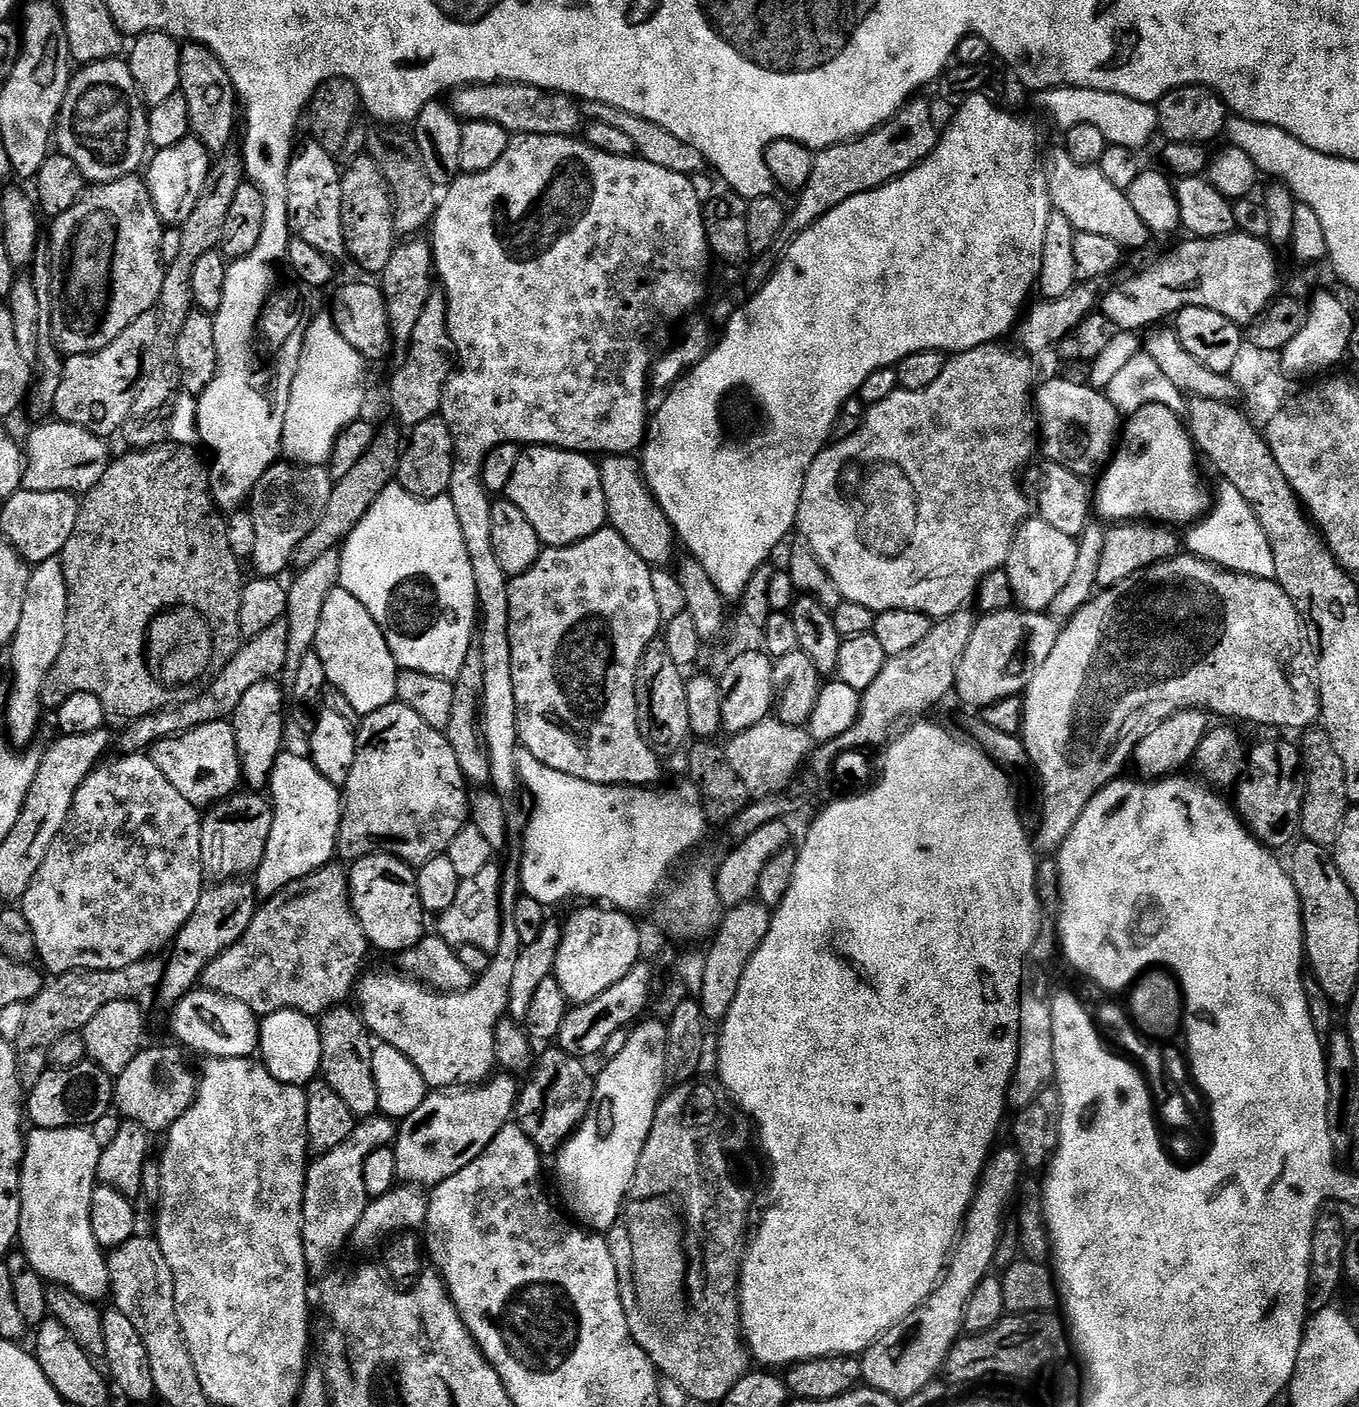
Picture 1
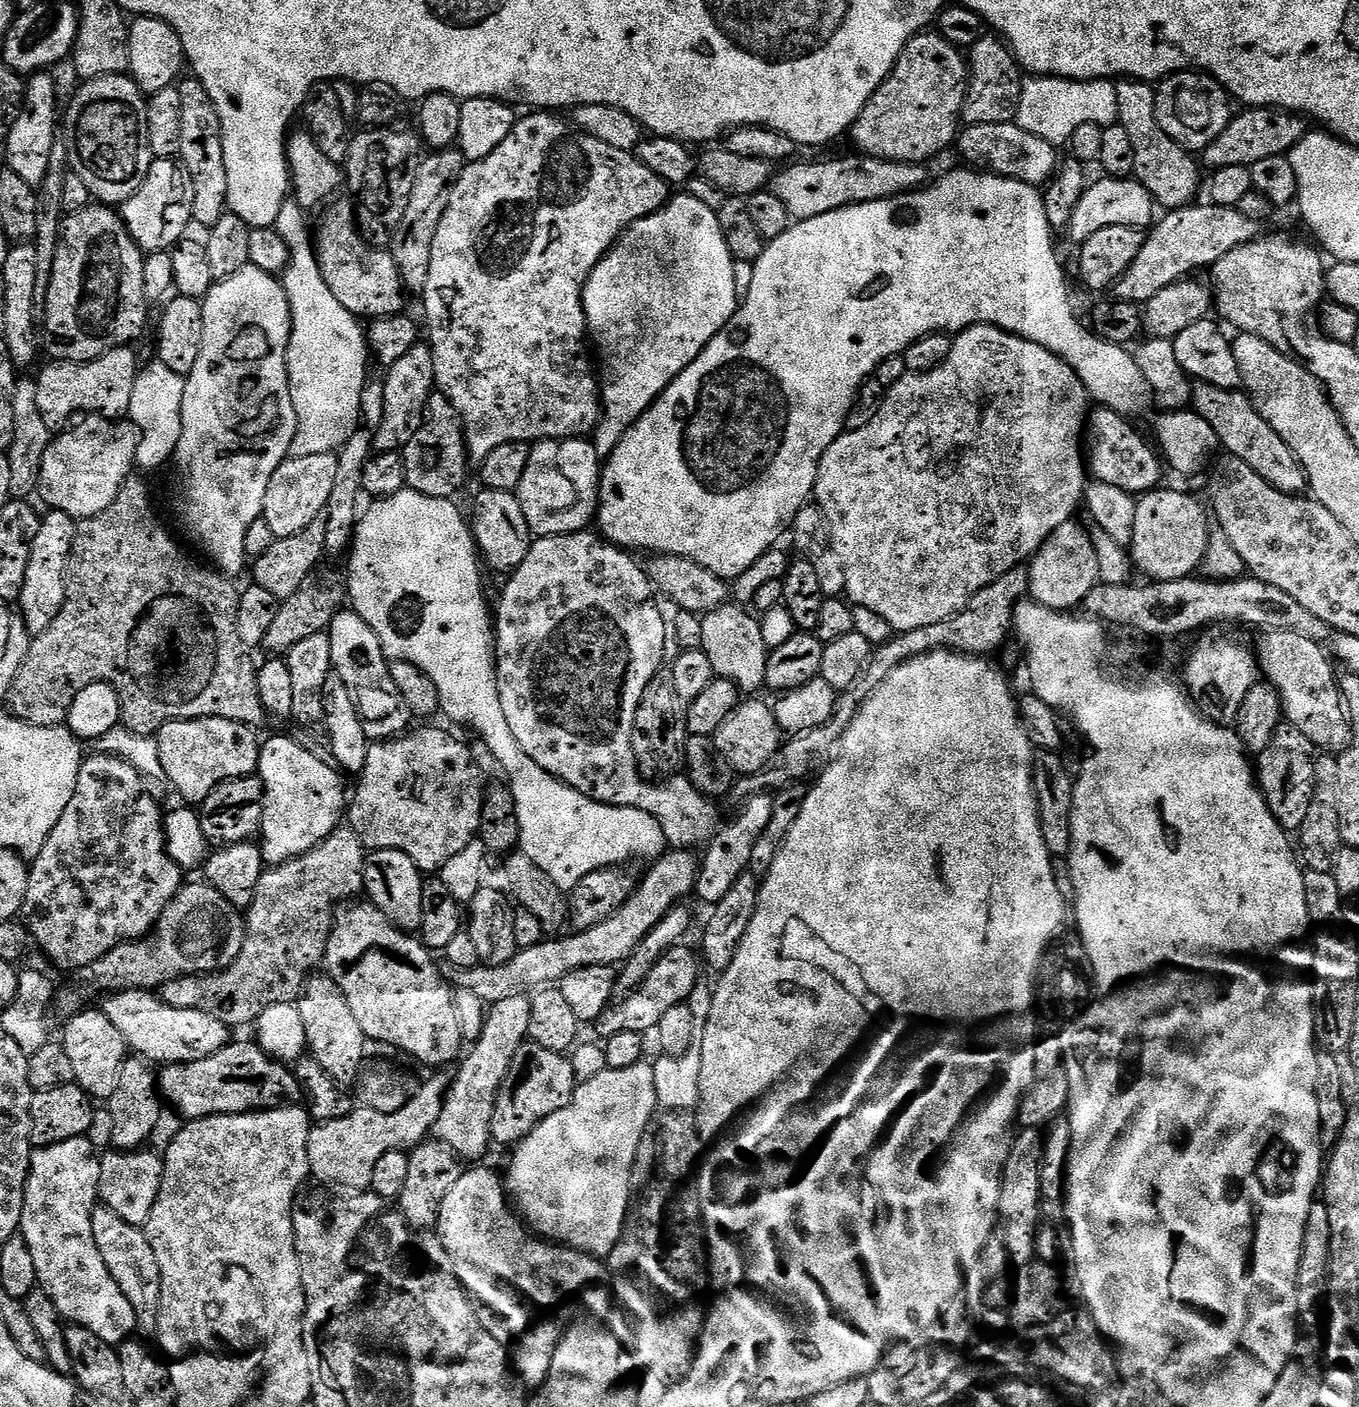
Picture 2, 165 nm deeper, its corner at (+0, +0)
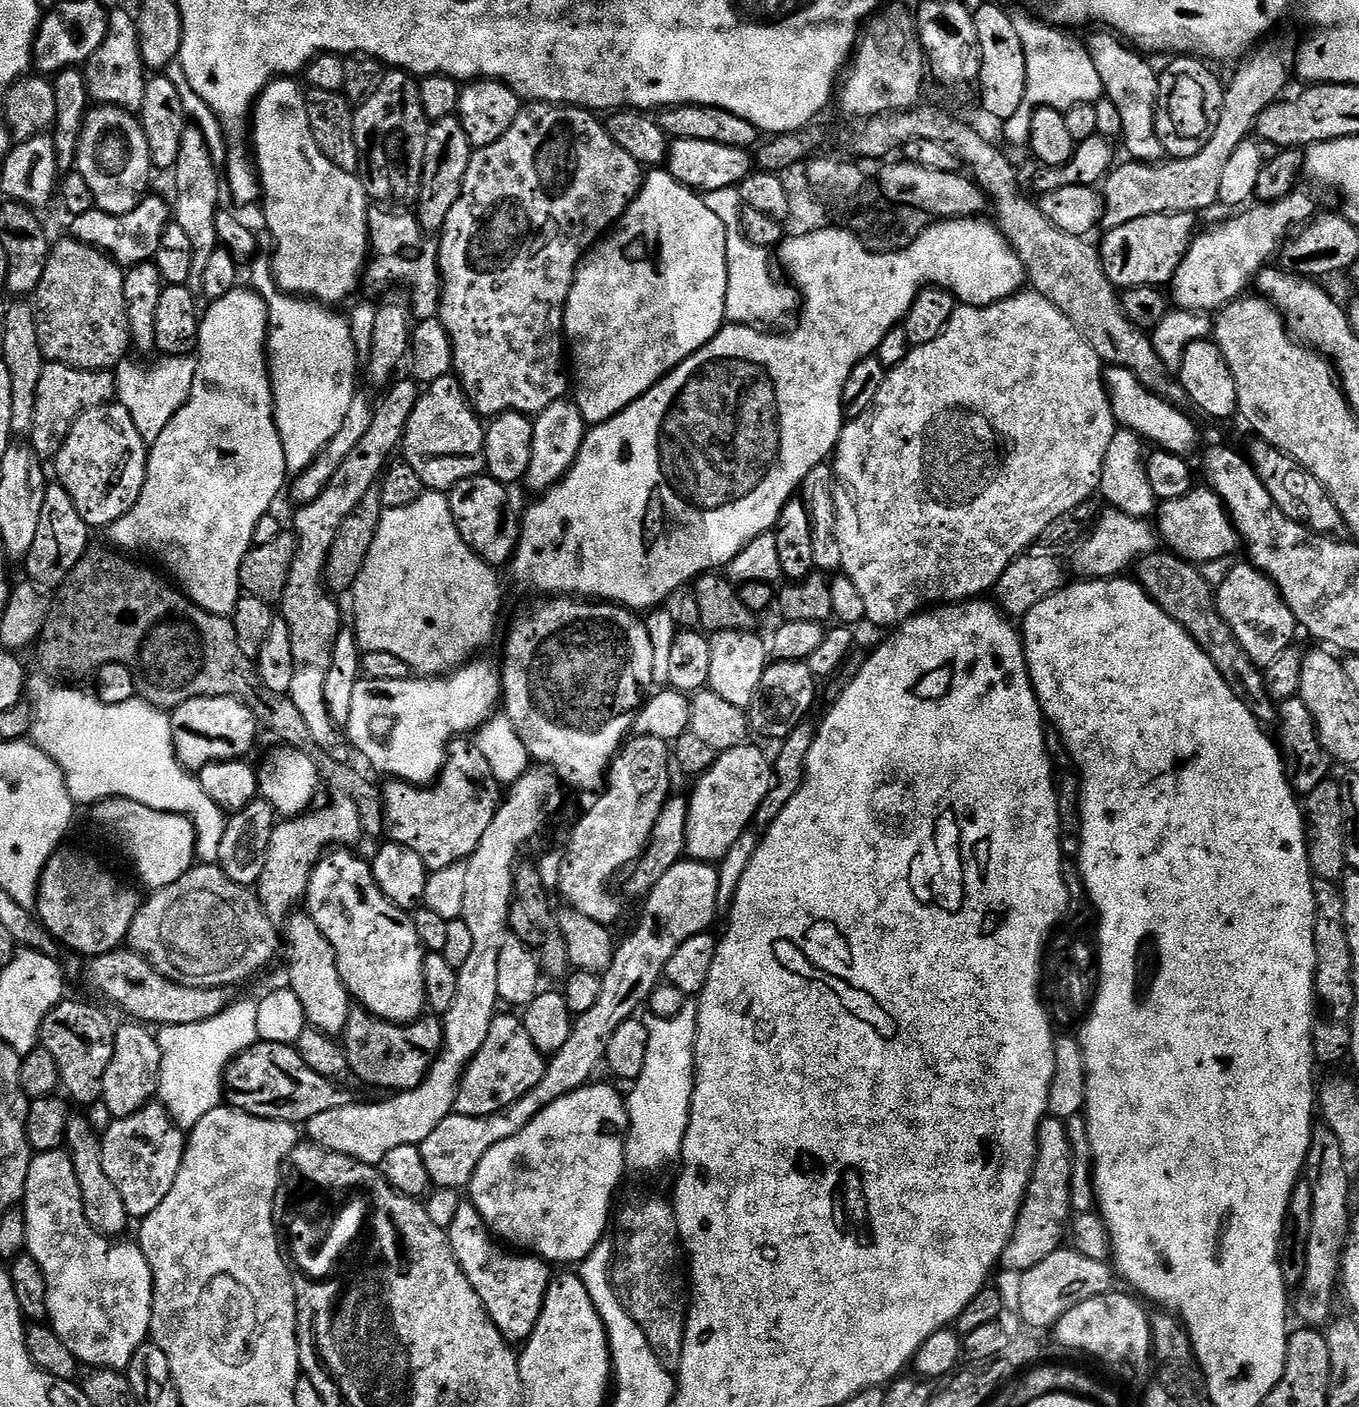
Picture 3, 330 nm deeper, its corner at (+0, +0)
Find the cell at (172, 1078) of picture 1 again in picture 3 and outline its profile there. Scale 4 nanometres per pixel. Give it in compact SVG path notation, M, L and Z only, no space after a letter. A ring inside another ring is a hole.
M260 1040L247 1048L241 1056L233 1060L228 1071L224 1073L224 1091L226 1100L231 1107L240 1112L245 1112L258 1118L267 1120L281 1120L297 1126L307 1125L310 1118L322 1114L325 1110L338 1110L338 1106L346 1106L350 1103L350 1096L340 1089L341 1085L335 1080L322 1078L322 1074L314 1074L306 1062L296 1053L291 1044L271 1044Z

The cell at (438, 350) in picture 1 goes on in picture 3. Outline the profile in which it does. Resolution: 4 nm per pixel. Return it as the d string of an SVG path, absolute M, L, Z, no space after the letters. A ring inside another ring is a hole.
M397 379L387 389L388 397L375 405L370 430L366 430L358 446L354 446L354 451L344 459L342 466L338 466L338 474L330 478L330 486L326 486L326 490L322 490L314 502L301 504L295 509L296 561L294 566L290 566L290 578L286 578L286 590L278 602L278 612L290 630L290 646L294 650L294 679L286 695L292 699L294 706L298 706L318 746L322 746L322 750L326 750L326 754L337 762L349 763L353 759L354 749L345 729L330 718L330 710L326 706L326 673L330 671L334 642L342 630L342 624L340 608L332 601L333 593L325 585L324 567L342 522L346 521L366 492L378 484L393 459L392 451L401 447L406 422L410 422L410 414L414 414L421 391L417 381Z

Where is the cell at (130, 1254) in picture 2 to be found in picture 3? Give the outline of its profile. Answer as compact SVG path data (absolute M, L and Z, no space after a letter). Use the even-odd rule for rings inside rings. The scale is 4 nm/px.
M73 1115L64 1134L64 1144L68 1155L72 1158L86 1222L90 1222L95 1232L100 1232L109 1238L117 1238L116 1236L122 1235L127 1230L130 1217L126 1206L122 1206L122 1198L119 1197L118 1190L114 1190L114 1182L110 1182L110 1178L106 1178L106 1170L102 1170L100 1136L88 1125L83 1115Z

